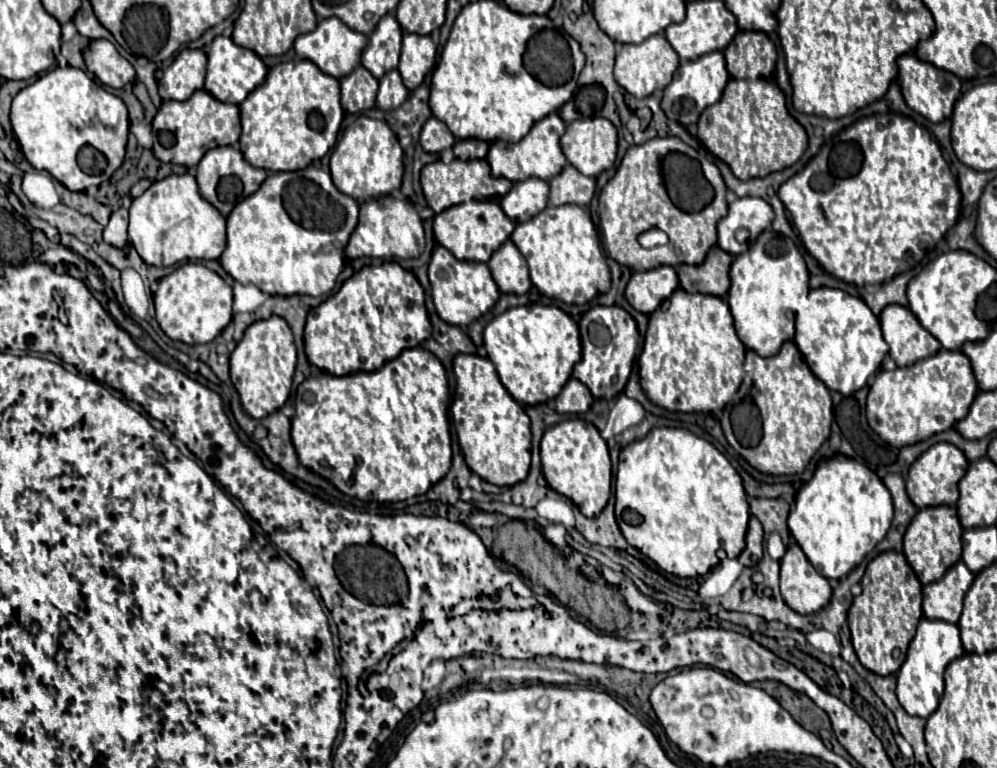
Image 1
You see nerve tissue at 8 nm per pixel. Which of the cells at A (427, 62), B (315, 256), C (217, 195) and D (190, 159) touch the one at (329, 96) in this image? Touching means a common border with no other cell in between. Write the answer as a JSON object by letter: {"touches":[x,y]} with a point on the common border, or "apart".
{"A":"apart","B":{"touches":[294,170]},"C":{"touches":[249,162]},"D":{"touches":[240,124]}}

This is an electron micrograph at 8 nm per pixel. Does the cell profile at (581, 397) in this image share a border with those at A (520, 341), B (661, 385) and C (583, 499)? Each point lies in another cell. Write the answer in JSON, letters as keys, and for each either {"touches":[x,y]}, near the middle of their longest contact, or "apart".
{"A":{"touches":[562,388]},"B":"apart","C":{"touches":[573,415]}}

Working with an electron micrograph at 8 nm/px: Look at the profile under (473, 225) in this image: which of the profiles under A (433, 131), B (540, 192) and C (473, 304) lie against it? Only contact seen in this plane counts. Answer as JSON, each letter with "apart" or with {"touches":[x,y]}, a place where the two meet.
{"A":"apart","B":{"touches":[505,212]},"C":{"touches":[459,258]}}

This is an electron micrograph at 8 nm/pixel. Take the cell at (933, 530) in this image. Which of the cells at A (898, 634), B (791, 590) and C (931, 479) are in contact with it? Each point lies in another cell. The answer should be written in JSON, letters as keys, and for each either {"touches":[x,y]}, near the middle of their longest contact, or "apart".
{"A":{"touches":[912,569]},"B":"apart","C":{"touches":[936,505]}}

